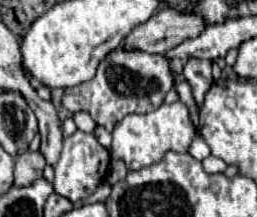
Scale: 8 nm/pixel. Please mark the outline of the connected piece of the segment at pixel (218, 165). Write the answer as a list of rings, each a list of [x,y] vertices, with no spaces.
[[[208,156],[208,158],[202,160],[202,168],[208,174],[220,174],[220,172],[226,170],[226,162],[224,160],[218,160],[216,156]]]

